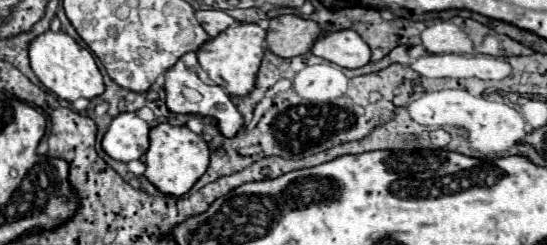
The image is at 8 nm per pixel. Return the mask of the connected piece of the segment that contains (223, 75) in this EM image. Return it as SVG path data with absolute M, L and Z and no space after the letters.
M244 22L232 24L230 28L226 28L224 32L210 38L198 48L196 52L198 64L230 96L246 96L254 88L254 74L258 72L262 54L266 50L264 38L266 38L266 30L262 30L258 24L244 24Z

